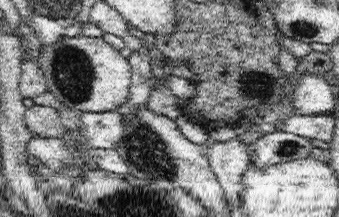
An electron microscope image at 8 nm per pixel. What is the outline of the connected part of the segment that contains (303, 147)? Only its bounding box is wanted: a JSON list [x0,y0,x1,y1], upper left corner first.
[250,132,313,169]

